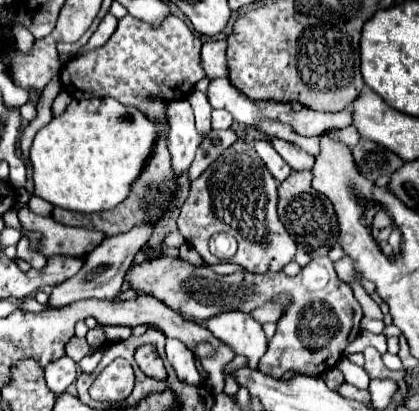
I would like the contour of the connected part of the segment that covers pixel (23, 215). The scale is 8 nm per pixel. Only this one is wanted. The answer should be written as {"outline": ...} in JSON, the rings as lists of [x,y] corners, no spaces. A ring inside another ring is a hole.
{"outline":[[[19,208],[17,214],[23,230],[43,234],[39,252],[45,258],[51,258],[57,254],[81,258],[105,240],[103,232],[87,230],[87,228],[71,228],[71,226],[55,222],[51,216],[43,218],[43,216],[33,214],[27,208]]]}

